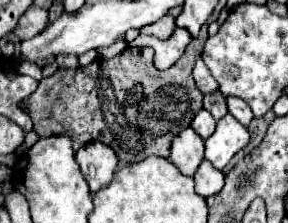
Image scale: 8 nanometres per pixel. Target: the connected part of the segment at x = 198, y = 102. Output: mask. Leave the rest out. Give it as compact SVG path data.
M205 23L200 37L192 39L182 59L166 71L154 67L152 47L128 47L108 61L98 57L86 67L58 69L52 77L42 79L38 91L24 101L26 113L34 121L34 131L40 139L68 135L74 141L74 151L100 141L112 147L124 165L138 163L150 155L168 157L174 135L190 127L190 119L202 109L204 95L192 79L192 67L208 37Z

